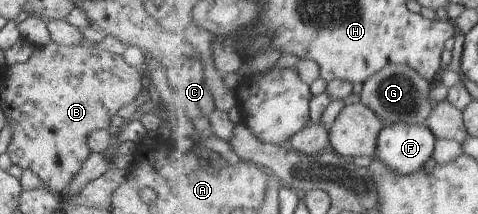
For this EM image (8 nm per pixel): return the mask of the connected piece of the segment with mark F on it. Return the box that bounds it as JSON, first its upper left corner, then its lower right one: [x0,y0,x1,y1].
[374,123,436,175]

